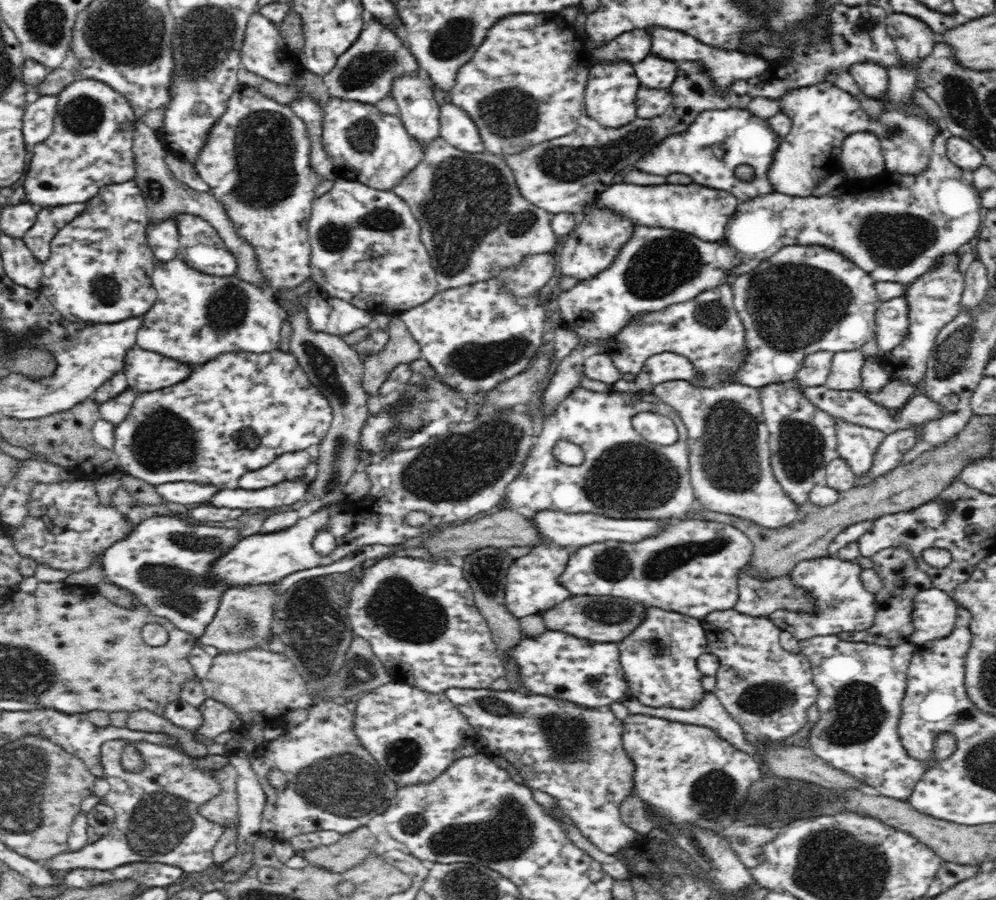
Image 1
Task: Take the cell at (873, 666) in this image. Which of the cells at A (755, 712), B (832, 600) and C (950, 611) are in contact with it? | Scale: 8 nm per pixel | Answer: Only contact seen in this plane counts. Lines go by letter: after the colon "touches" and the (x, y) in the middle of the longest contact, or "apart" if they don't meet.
A: touches (812, 675)
B: touches (816, 636)
C: touches (912, 643)

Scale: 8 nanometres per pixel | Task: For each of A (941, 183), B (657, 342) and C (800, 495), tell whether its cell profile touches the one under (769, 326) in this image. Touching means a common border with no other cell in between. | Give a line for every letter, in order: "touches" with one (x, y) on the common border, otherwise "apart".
A: touches (811, 245)
B: touches (744, 329)
C: touches (776, 382)

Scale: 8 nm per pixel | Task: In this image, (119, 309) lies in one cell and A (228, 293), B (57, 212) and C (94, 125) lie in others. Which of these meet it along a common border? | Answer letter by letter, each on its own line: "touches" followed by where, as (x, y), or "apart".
A: touches (154, 289)
B: touches (59, 229)
C: touches (105, 185)

